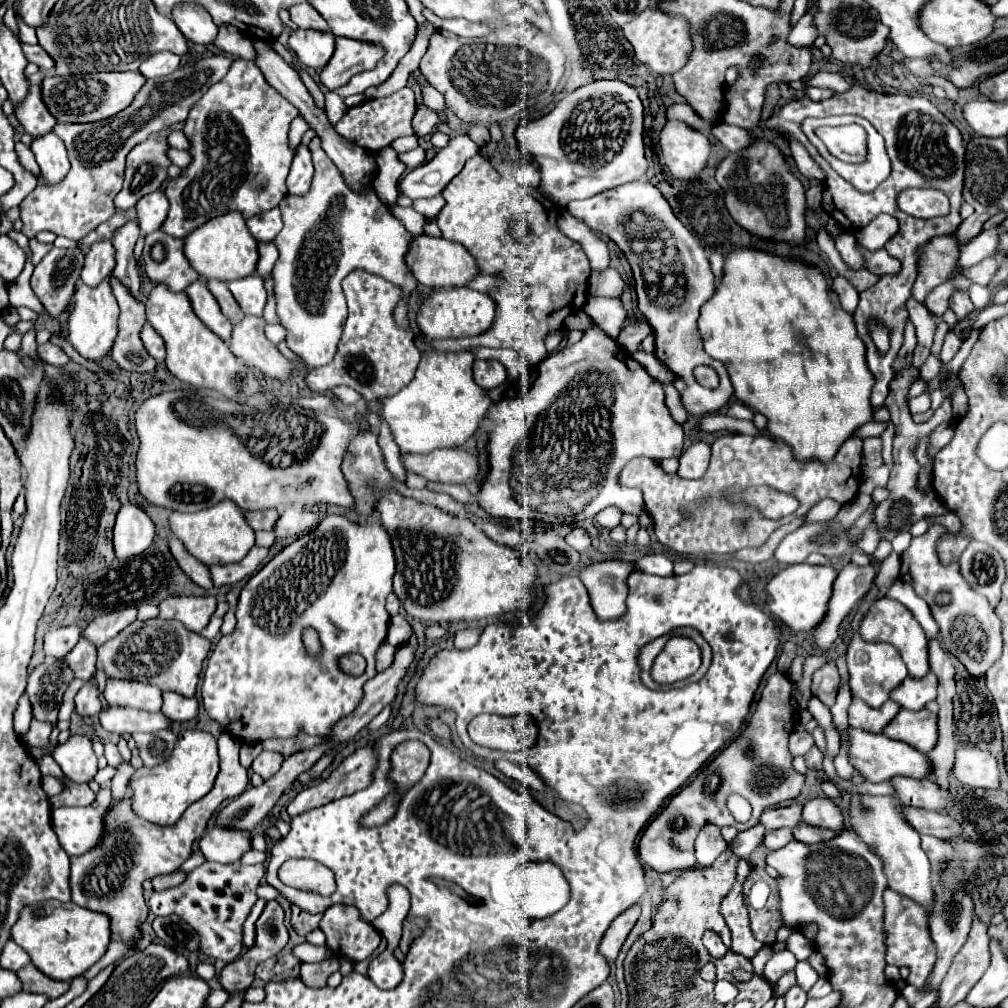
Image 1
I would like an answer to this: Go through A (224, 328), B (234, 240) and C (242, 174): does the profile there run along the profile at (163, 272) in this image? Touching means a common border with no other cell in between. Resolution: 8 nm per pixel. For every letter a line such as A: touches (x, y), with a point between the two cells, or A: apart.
A: touches (190, 283)
B: touches (188, 259)
C: touches (170, 235)

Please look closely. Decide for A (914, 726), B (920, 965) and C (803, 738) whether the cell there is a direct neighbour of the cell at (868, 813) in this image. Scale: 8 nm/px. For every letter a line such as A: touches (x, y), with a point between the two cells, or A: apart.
A: apart
B: touches (911, 899)
C: apart

